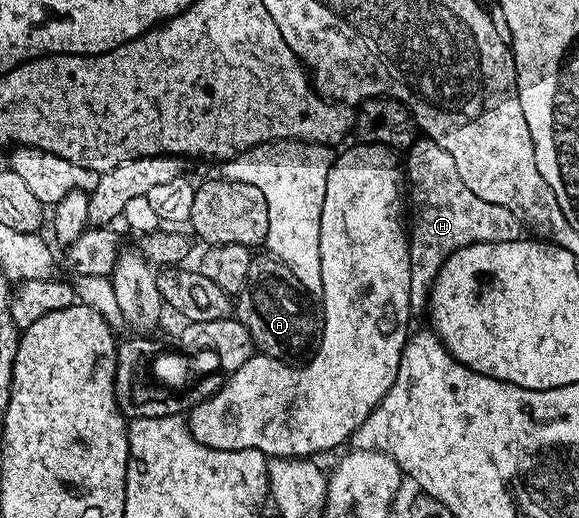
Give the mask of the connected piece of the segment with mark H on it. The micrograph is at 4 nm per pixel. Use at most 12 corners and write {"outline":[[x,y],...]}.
{"outline":[[417,136],[412,196],[410,309],[427,310],[451,253],[521,240],[506,207],[478,199],[454,159]]}

